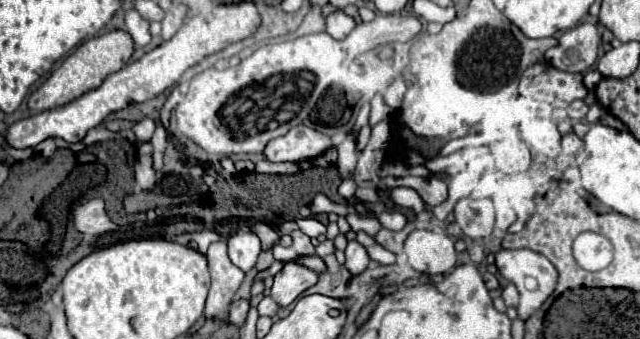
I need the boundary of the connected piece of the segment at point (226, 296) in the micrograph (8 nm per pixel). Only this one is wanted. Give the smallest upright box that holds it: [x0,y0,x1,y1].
[205,240,245,320]

